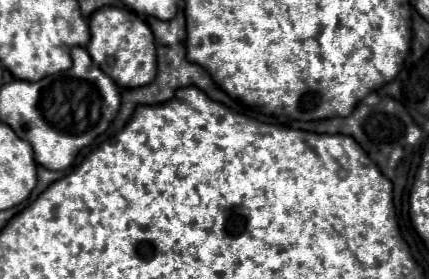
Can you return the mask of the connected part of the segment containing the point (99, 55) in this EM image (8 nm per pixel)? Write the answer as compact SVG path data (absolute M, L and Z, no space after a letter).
M105 6L89 18L91 42L87 46L89 56L99 68L103 68L117 86L139 88L147 86L157 72L157 52L151 28L129 8Z

